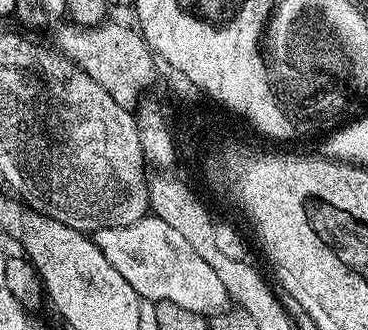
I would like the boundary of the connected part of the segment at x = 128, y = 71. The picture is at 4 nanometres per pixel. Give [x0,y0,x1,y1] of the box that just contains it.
[53,23,156,110]

